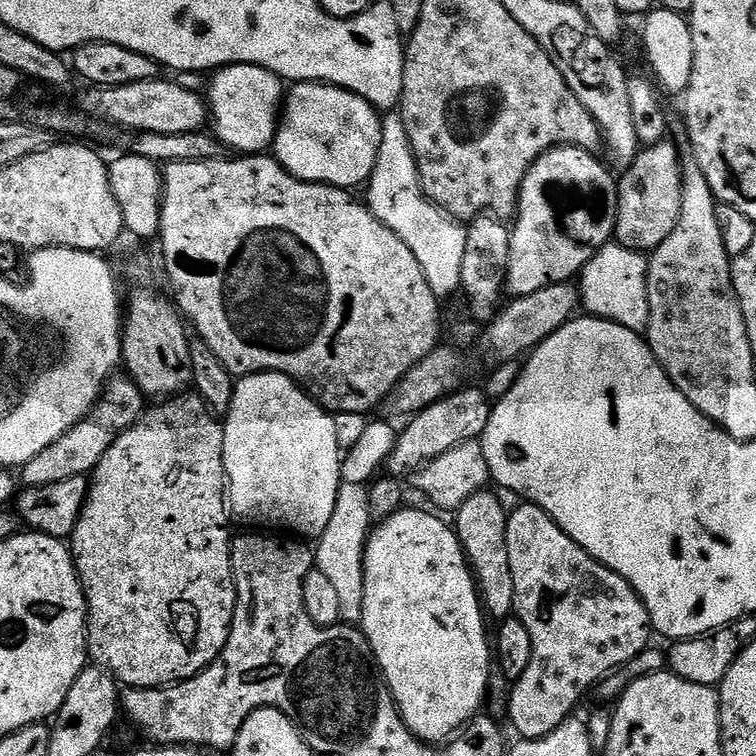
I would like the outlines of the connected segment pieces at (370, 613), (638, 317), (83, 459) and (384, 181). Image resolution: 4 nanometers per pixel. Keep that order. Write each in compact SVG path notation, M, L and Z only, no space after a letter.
M405 506L400 511L379 521L369 531L368 545L364 547L364 585L366 594L362 598L362 618L359 627L368 640L368 645L372 647L372 655L378 665L378 671L384 678L384 683L388 685L388 690L392 694L392 703L400 710L400 716L408 729L425 744L443 745L452 739L473 716L481 711L480 703L484 700L484 692L490 688L490 671L494 664L494 652L490 647L490 632L484 629L485 613L482 611L480 603L480 593L476 587L476 581L472 575L471 568L468 567L468 558L464 554L464 548L460 540L456 537L455 531L448 528L439 520L439 515L431 511L423 512L420 508Z
M609 242L597 252L578 277L582 308L587 315L613 320L631 332L643 333L650 322L648 301L648 260L645 253Z
M113 375L109 379L96 405L83 420L19 469L18 476L24 488L46 486L75 476L88 476L95 470L102 454L106 454L106 450L120 437L121 432L125 432L146 408L146 397L140 387L127 375L120 375Z
M392 115L395 116L387 117L385 121L378 162L372 171L371 180L366 184L366 189L368 188L366 203L379 220L383 221L394 234L398 234L398 238L402 242L406 242L406 246L410 246L414 258L418 258L418 266L422 266L428 284L434 290L436 297L445 298L444 296L448 296L452 291L460 288L460 271L462 270L462 258L466 255L468 230L461 221L449 216L444 209L433 204L424 193L424 188L420 185L420 167L416 164L416 154L412 151L407 126L399 115Z

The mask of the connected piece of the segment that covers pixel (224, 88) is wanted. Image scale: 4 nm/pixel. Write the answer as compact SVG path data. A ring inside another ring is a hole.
M229 64L213 76L216 77L206 91L206 98L210 103L210 128L215 139L237 148L240 154L260 154L271 149L282 119L285 81L263 64Z

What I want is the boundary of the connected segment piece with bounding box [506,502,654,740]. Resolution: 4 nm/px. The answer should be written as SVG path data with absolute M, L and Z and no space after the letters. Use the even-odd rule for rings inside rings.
M520 502L516 509L508 512L506 550L510 550L510 574L514 574L514 616L522 622L522 626L526 626L526 630L530 630L530 642L534 642L534 654L530 658L530 666L526 666L526 674L522 674L522 678L515 680L510 688L510 695L507 697L507 700L509 699L508 720L512 723L512 728L517 732L520 740L537 740L550 734L558 726L562 726L564 721L575 713L572 711L575 710L576 703L587 692L595 689L604 677L629 664L634 658L638 658L638 654L642 654L642 650L649 647L651 640L648 639L653 639L654 629L652 623L648 621L646 606L642 598L638 598L636 591L617 572L600 564L589 552L582 550L582 546L578 546L578 542L574 542L570 534L562 531L550 518L550 514L546 514L546 510L542 510L538 505Z

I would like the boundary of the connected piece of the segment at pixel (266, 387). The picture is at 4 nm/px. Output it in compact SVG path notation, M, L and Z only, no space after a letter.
M262 372L259 373L255 378L240 378L236 380L236 393L234 394L234 398L232 399L232 411L228 413L226 419L223 421L224 425L224 474L226 477L226 504L230 509L231 515L233 517L236 516L240 520L245 520L246 523L252 524L248 526L259 526L264 530L283 530L288 534L295 534L300 538L309 538L308 536L312 536L312 538L318 538L321 534L326 530L326 526L330 526L330 514L334 514L334 502L338 498L338 490L340 489L342 483L342 477L340 477L340 456L342 460L342 448L340 452L340 432L336 429L336 424L332 420L333 417L329 415L327 411L321 405L317 404L315 400L312 399L311 396L308 395L307 392L304 391L303 388L300 387L299 384L296 383L295 380L290 376L285 376L283 372Z

